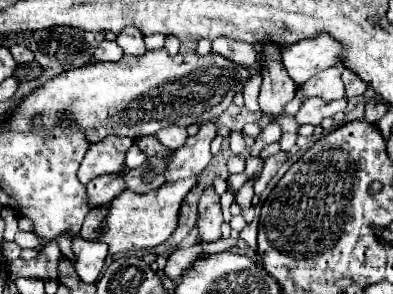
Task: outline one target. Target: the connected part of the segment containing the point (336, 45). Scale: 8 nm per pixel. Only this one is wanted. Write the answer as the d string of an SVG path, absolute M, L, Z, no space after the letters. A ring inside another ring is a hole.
M328 34L314 36L312 40L300 40L282 50L282 62L296 86L302 86L318 70L342 66L340 42L332 40Z

